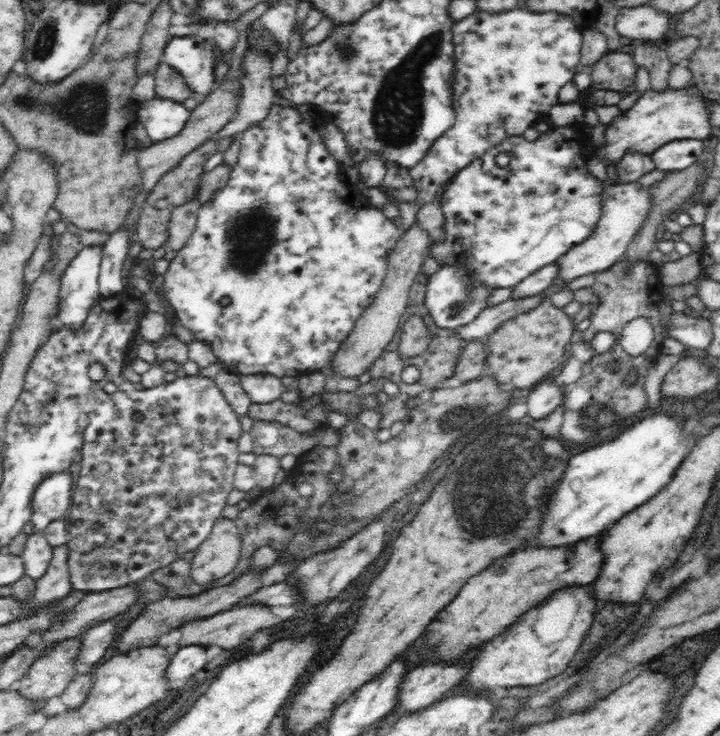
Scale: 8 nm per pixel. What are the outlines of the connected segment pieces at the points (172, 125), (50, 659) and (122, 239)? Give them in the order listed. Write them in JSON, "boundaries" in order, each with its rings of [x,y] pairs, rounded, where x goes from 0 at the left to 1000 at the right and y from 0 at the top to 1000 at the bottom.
{"boundaries":[[[[221,133],[200,140],[192,149],[192,166],[197,167],[214,194],[244,185],[263,163],[265,152],[253,140]]],[[[111,867],[81,874],[47,899],[31,924],[15,932],[44,958],[42,967],[57,967],[71,948],[83,948],[103,916],[110,913],[103,902],[111,880]]],[[[156,315],[150,329],[143,334],[143,348],[136,372],[139,404],[153,405],[171,394],[169,359],[179,356],[178,340],[181,326],[188,321],[183,315]]]]}

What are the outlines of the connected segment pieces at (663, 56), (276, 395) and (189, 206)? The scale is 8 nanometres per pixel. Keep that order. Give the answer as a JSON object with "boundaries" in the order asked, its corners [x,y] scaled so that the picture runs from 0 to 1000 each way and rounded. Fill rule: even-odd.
{"boundaries":[[[[906,58],[882,60],[875,68],[885,91],[894,91],[903,101],[903,121],[921,125],[928,121],[932,83],[926,76],[925,65],[917,65]]],[[[372,507],[331,510],[336,527],[347,537],[351,548],[374,548],[389,542],[389,535],[396,530],[389,512]]],[[[269,269],[244,280],[236,288],[233,302],[233,323],[231,332],[242,341],[249,341],[264,323],[268,314],[272,313],[274,288],[276,274]]]]}

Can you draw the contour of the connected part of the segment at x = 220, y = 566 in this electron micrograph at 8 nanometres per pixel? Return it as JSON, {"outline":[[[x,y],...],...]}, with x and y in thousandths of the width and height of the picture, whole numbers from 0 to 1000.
{"outline":[[[306,704],[285,736],[267,750],[265,785],[283,796],[314,785],[336,755],[336,728],[324,707]]]}

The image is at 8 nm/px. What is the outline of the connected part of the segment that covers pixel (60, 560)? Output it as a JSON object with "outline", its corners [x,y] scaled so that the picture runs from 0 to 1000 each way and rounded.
{"outline":[[[94,739],[75,743],[74,758],[64,780],[50,792],[47,813],[40,827],[50,826],[58,819],[88,814],[101,806],[100,789],[94,774]]]}

